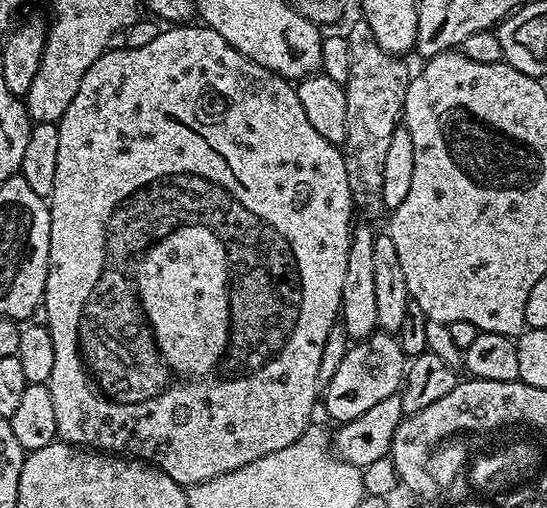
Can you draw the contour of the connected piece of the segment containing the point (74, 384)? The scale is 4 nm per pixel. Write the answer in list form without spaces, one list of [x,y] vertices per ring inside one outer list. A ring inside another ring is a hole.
[[[195,23],[195,24],[196,24],[196,25],[194,25],[194,24],[190,24],[190,25],[188,25],[188,26],[187,26],[187,28],[178,28],[178,27],[182,27],[182,26],[166,26],[166,27],[163,27],[163,28],[162,28],[162,29],[161,29],[161,31],[159,31],[159,33],[158,33],[158,36],[157,36],[157,37],[156,37],[156,38],[152,38],[152,42],[148,42],[148,46],[140,46],[140,47],[139,47],[139,48],[128,48],[128,47],[127,47],[127,48],[124,48],[124,49],[120,49],[120,50],[112,50],[112,51],[107,51],[107,52],[106,52],[106,53],[104,53],[104,54],[103,54],[103,55],[102,55],[102,56],[101,56],[101,57],[100,57],[100,58],[96,58],[96,62],[92,62],[92,66],[88,66],[88,74],[84,74],[84,82],[80,82],[80,90],[76,90],[76,98],[72,98],[72,102],[68,102],[68,110],[64,110],[64,114],[63,114],[63,115],[62,115],[62,116],[61,116],[61,118],[60,118],[60,119],[58,119],[58,121],[57,121],[57,122],[56,122],[56,123],[57,123],[57,125],[58,125],[58,129],[59,129],[59,130],[60,130],[60,146],[59,146],[59,147],[58,147],[58,150],[57,150],[57,153],[56,153],[56,186],[55,186],[55,187],[54,187],[54,189],[53,189],[53,190],[52,190],[52,194],[51,194],[51,195],[50,195],[50,196],[49,196],[49,197],[48,197],[48,203],[49,203],[49,205],[50,205],[50,249],[49,249],[49,250],[48,250],[48,258],[49,258],[49,259],[50,259],[50,265],[49,265],[49,266],[48,266],[48,278],[47,278],[47,279],[46,279],[46,295],[45,295],[45,297],[44,297],[44,303],[45,303],[45,304],[46,304],[46,306],[47,306],[47,308],[48,308],[48,322],[47,322],[47,324],[46,324],[46,328],[47,328],[47,329],[48,329],[48,335],[49,335],[49,336],[50,336],[50,337],[51,337],[51,338],[52,338],[52,354],[53,354],[53,355],[54,355],[54,357],[53,357],[53,358],[52,358],[52,374],[51,374],[51,375],[50,375],[50,377],[48,377],[48,391],[49,391],[49,392],[50,392],[50,393],[51,393],[51,394],[52,394],[52,410],[53,410],[53,411],[54,411],[54,430],[55,430],[55,433],[56,433],[56,436],[57,436],[57,439],[58,439],[58,440],[59,440],[59,441],[62,441],[62,442],[65,442],[65,443],[68,443],[68,444],[73,444],[73,445],[75,445],[75,446],[81,446],[81,447],[83,447],[83,448],[85,448],[85,449],[87,449],[87,450],[101,450],[101,451],[102,451],[102,452],[103,452],[103,453],[106,453],[106,454],[125,454],[125,455],[126,455],[126,456],[127,456],[127,457],[130,457],[130,458],[137,458],[137,459],[140,459],[140,460],[145,460],[145,461],[146,461],[146,463],[148,463],[148,464],[152,464],[152,465],[154,465],[154,467],[156,467],[156,468],[159,468],[159,469],[160,469],[160,470],[161,470],[161,471],[162,471],[162,472],[163,472],[163,473],[164,473],[164,474],[168,474],[168,478],[172,478],[172,479],[173,479],[173,480],[175,480],[175,481],[176,481],[176,483],[178,483],[178,484],[180,484],[180,485],[183,485],[183,486],[193,486],[193,485],[196,485],[196,484],[203,484],[203,483],[204,483],[204,482],[208,482],[208,481],[209,481],[209,480],[211,480],[211,479],[212,479],[212,478],[216,478],[216,477],[217,477],[217,476],[219,476],[219,475],[220,475],[220,474],[228,474],[228,473],[229,473],[229,472],[231,472],[231,471],[232,471],[232,470],[240,470],[240,466],[248,466],[248,465],[249,465],[249,464],[251,464],[251,463],[252,463],[252,462],[256,462],[256,458],[264,458],[264,457],[265,457],[265,456],[267,456],[267,455],[268,455],[268,454],[276,454],[276,450],[284,450],[284,446],[292,446],[292,442],[296,442],[296,438],[300,438],[300,434],[304,434],[304,433],[305,433],[305,432],[306,432],[306,430],[307,430],[307,428],[309,428],[309,427],[311,427],[311,424],[312,424],[312,421],[313,421],[313,420],[310,420],[310,419],[312,419],[312,418],[313,418],[313,416],[314,416],[314,403],[316,403],[316,402],[317,402],[317,400],[318,400],[318,403],[319,403],[319,400],[320,400],[320,385],[319,385],[319,382],[318,382],[318,375],[319,375],[319,374],[320,374],[320,354],[321,354],[321,352],[322,352],[322,351],[323,351],[323,350],[324,350],[324,341],[325,341],[325,340],[326,340],[326,339],[327,339],[327,338],[328,338],[328,330],[332,330],[332,326],[333,326],[333,325],[334,325],[334,324],[336,324],[336,323],[339,323],[339,320],[340,320],[340,313],[341,313],[341,310],[342,310],[342,291],[343,291],[343,290],[344,290],[344,270],[345,270],[345,268],[346,268],[346,265],[347,265],[347,263],[348,263],[348,246],[349,246],[349,245],[350,245],[350,233],[351,233],[351,231],[352,231],[352,221],[353,221],[353,220],[354,220],[354,219],[355,219],[355,217],[354,217],[354,218],[353,218],[353,216],[354,216],[354,212],[355,212],[355,213],[356,213],[356,205],[355,205],[355,203],[354,203],[354,195],[353,195],[353,194],[352,194],[352,190],[351,190],[351,189],[350,189],[350,183],[349,183],[349,182],[348,182],[348,170],[344,170],[344,158],[343,158],[343,157],[342,157],[342,149],[341,149],[341,147],[339,147],[339,145],[336,145],[336,144],[333,144],[333,143],[332,143],[332,142],[328,142],[328,138],[324,138],[324,137],[322,137],[322,136],[321,136],[321,134],[320,134],[320,133],[318,133],[318,132],[317,132],[317,130],[316,130],[316,129],[315,129],[315,128],[314,128],[314,127],[313,127],[313,126],[311,126],[311,125],[310,125],[310,124],[309,124],[309,122],[308,122],[308,117],[307,117],[307,116],[306,116],[306,115],[304,115],[304,106],[300,106],[300,98],[299,98],[299,97],[298,97],[298,90],[297,90],[297,87],[295,87],[295,85],[294,85],[294,84],[293,84],[293,83],[291,83],[291,81],[288,81],[288,80],[286,80],[286,79],[284,79],[284,77],[283,77],[283,76],[278,76],[278,75],[277,75],[277,74],[275,74],[275,73],[274,73],[274,72],[269,72],[269,71],[268,71],[268,70],[267,70],[267,69],[266,69],[266,68],[265,68],[265,67],[264,67],[264,66],[260,66],[260,65],[259,65],[259,64],[257,64],[257,63],[256,63],[256,62],[252,62],[252,61],[251,61],[251,60],[250,60],[250,59],[248,59],[248,58],[247,58],[247,57],[246,57],[246,56],[245,56],[245,55],[244,55],[244,54],[240,54],[240,50],[236,50],[236,49],[235,49],[235,48],[233,48],[233,47],[232,47],[232,46],[228,46],[228,42],[224,42],[224,38],[223,38],[223,37],[222,37],[222,36],[221,36],[221,35],[220,35],[220,34],[216,34],[216,30],[212,30],[212,29],[211,29],[211,28],[207,28],[207,27],[205,27],[205,26],[199,26],[199,25],[198,25],[198,24],[197,24],[197,23]]]

